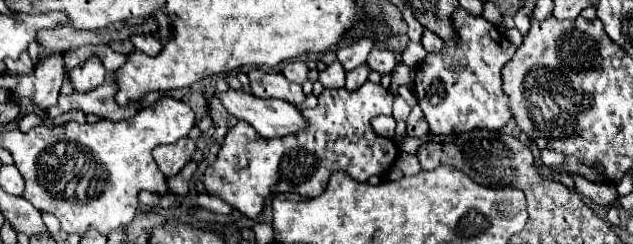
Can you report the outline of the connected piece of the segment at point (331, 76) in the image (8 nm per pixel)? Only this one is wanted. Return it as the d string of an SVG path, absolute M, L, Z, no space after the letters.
M334 61L332 65L328 65L324 71L320 71L320 83L324 87L330 87L330 89L338 89L338 87L344 87L344 67L340 61Z

